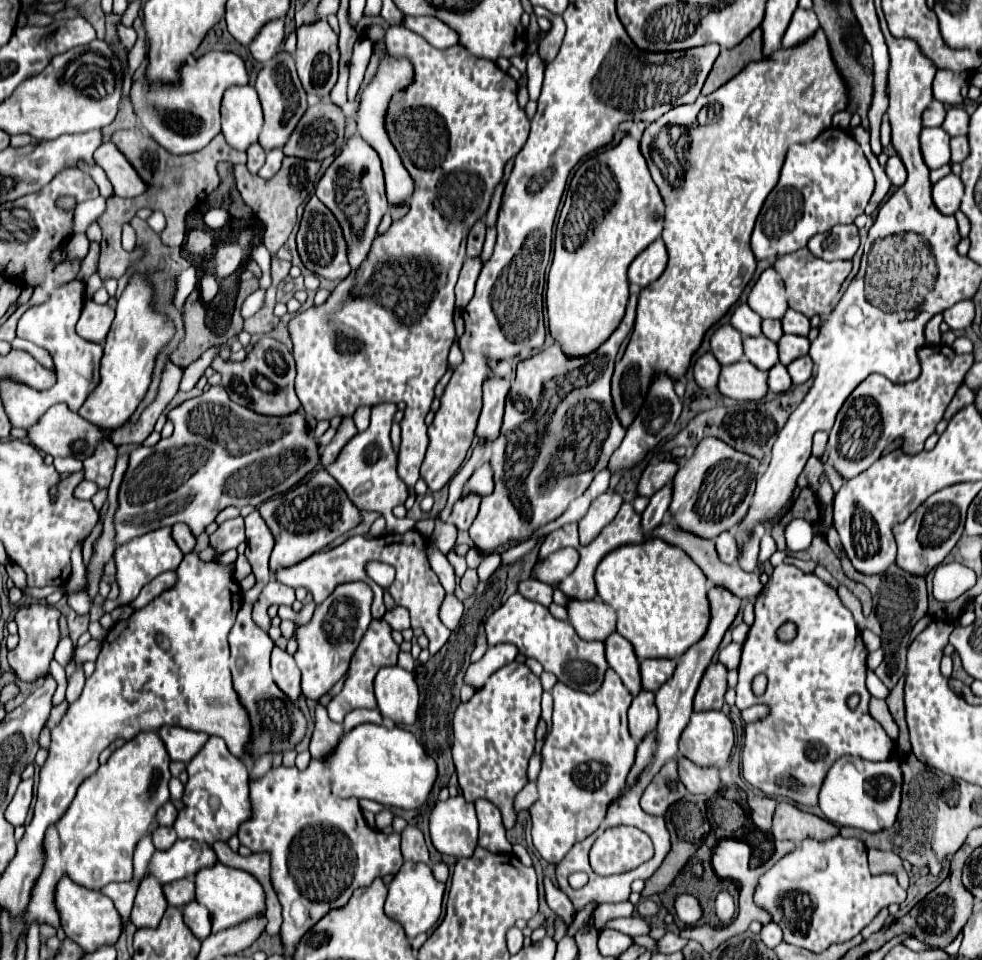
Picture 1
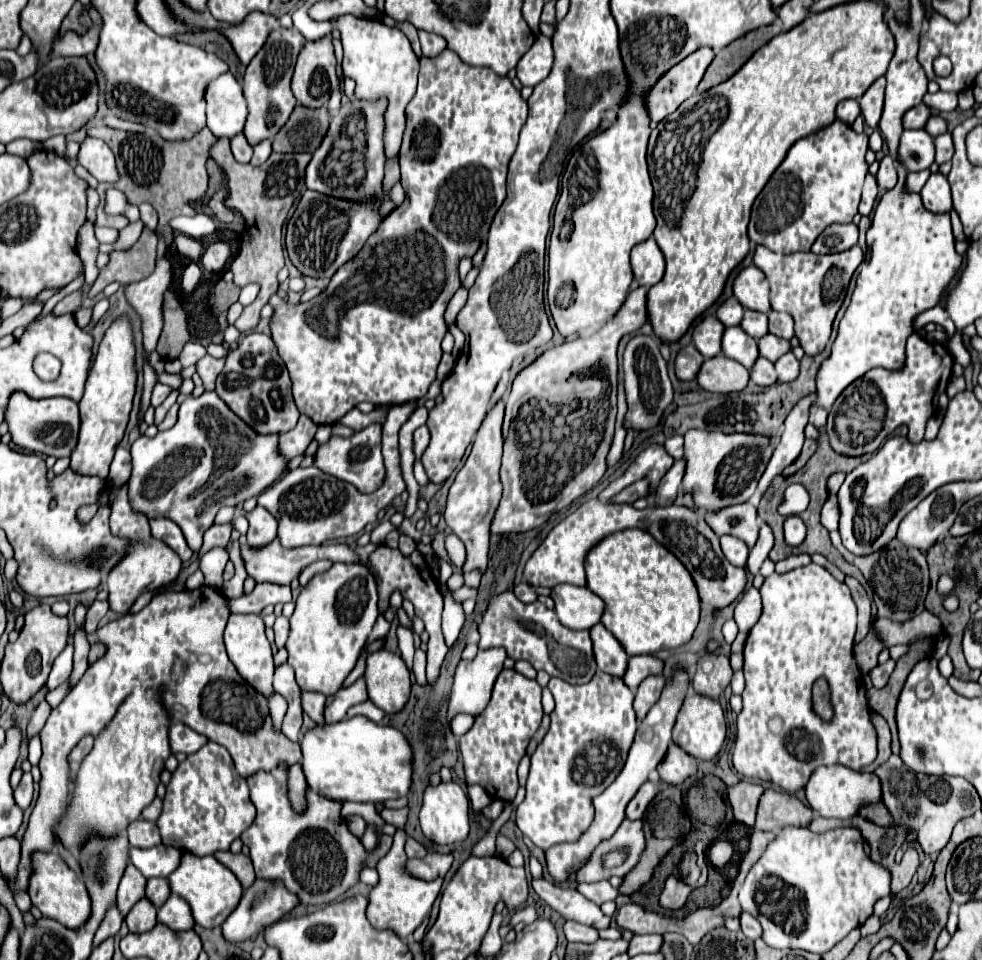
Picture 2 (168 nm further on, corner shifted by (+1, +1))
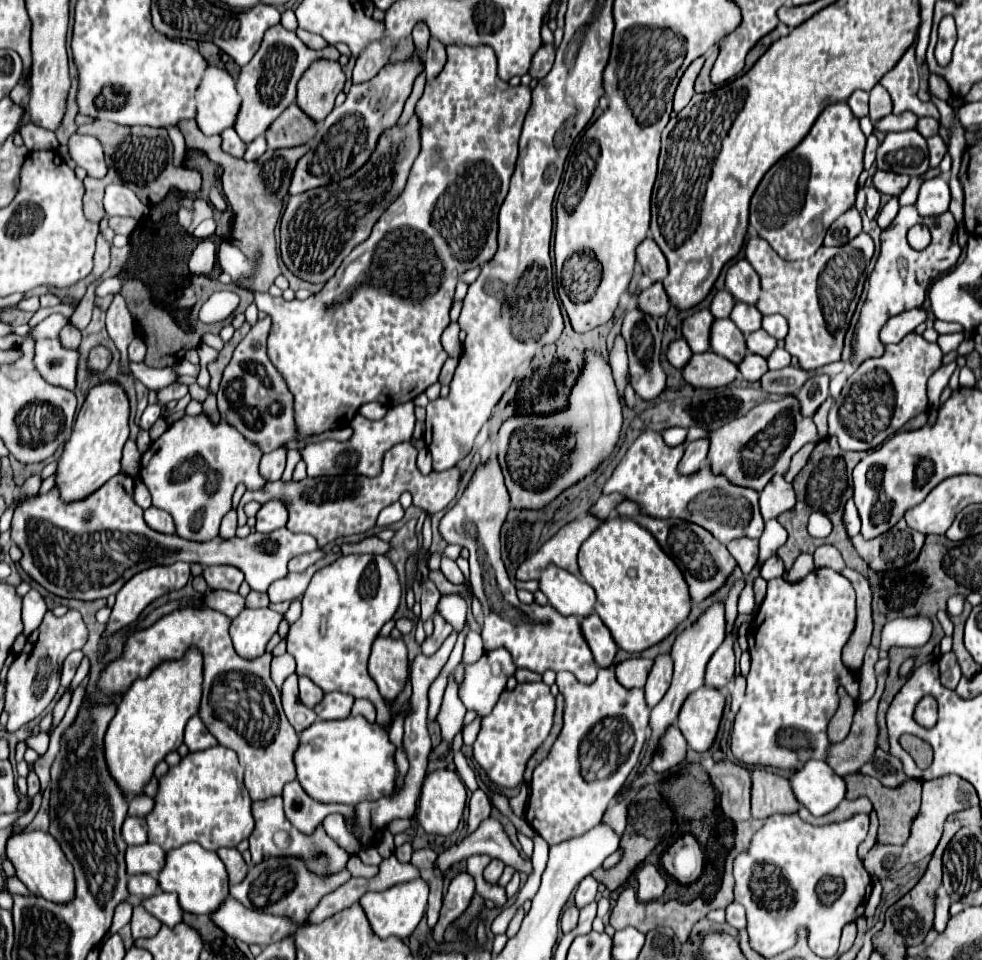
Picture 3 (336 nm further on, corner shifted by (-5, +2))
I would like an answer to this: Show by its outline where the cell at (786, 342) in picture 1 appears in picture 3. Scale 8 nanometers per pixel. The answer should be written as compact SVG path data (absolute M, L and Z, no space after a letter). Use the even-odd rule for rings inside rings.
M764 329L760 331L754 331L746 337L746 343L748 343L748 351L750 353L756 353L756 355L762 355L762 357L768 357L774 349L776 349L776 339L766 335Z

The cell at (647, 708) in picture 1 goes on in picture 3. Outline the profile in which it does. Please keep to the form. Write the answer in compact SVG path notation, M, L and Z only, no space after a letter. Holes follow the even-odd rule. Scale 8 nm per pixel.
M658 655L654 659L654 667L648 675L646 681L646 705L652 709L654 705L658 705L658 701L664 697L664 693L670 687L670 679L672 679L672 659L670 655Z

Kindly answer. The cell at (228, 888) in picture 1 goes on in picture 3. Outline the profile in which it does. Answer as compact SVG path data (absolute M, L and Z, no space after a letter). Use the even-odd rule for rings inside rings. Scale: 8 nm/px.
M186 843L178 847L178 851L170 851L162 873L158 875L158 883L162 891L178 893L182 909L194 915L216 913L228 897L228 873L222 859L218 859L218 853L206 851L198 843Z

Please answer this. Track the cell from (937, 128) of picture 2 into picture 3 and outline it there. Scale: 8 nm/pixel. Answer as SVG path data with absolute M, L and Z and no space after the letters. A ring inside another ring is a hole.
M922 117L918 119L918 127L916 127L924 137L932 137L932 135L938 135L938 129L940 129L940 121L932 119L932 117Z

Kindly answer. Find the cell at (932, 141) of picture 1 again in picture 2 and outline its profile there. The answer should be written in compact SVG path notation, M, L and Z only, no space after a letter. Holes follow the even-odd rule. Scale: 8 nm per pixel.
M904 130L900 136L898 156L892 156L908 168L908 172L920 172L934 162L934 140L926 130Z

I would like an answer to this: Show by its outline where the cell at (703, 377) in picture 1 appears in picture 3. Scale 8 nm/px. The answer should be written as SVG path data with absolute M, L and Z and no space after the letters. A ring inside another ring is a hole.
M678 339L668 347L668 361L670 361L670 365L674 365L680 371L686 367L686 363L692 359L692 355L694 353L690 351L690 347L686 345L684 339Z

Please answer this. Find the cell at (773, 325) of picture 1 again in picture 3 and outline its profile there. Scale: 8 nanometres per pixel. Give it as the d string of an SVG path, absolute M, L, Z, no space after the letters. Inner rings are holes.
M736 303L734 309L732 309L732 315L730 315L730 319L738 325L738 329L744 335L750 335L754 329L760 329L762 317L764 315L756 307L750 307L750 305L744 305L744 303Z

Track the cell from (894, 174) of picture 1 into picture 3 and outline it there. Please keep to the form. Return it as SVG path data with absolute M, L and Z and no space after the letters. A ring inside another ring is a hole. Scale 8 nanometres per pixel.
M876 171L874 187L886 195L900 195L908 185L908 175L898 175L892 171Z

